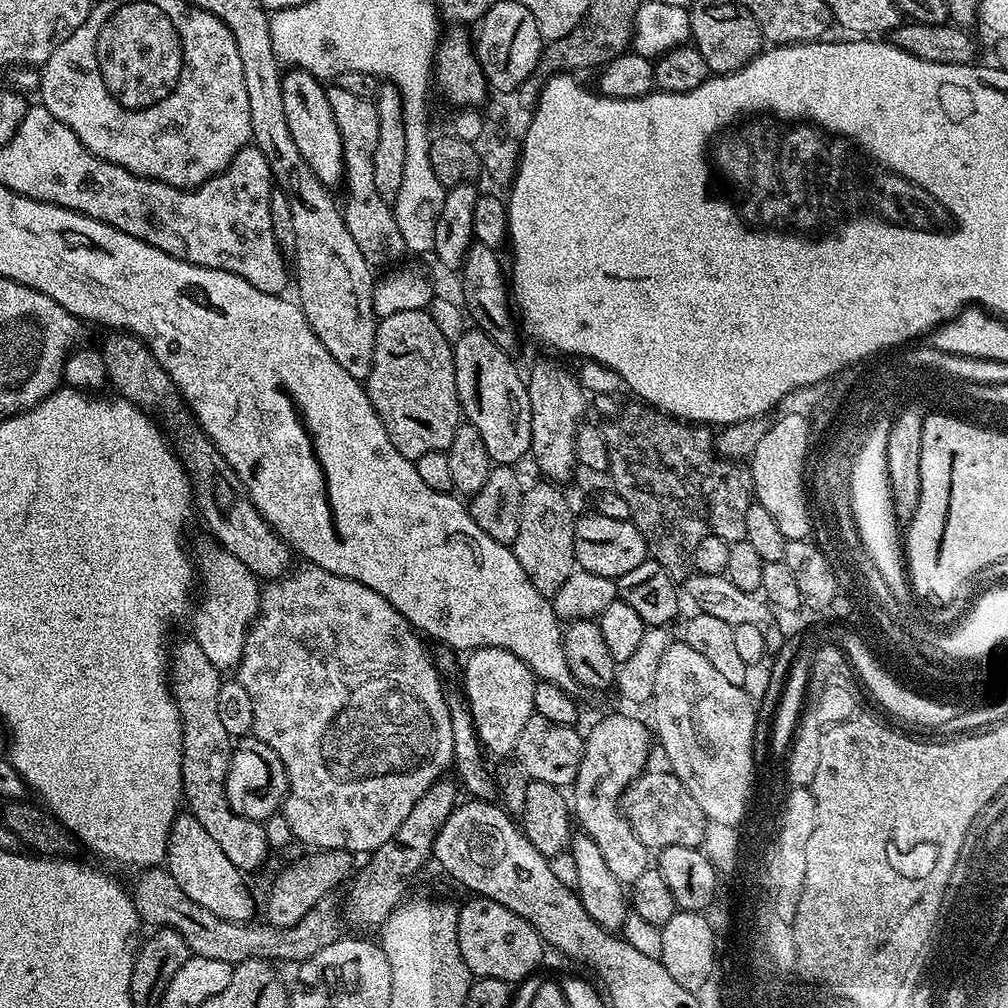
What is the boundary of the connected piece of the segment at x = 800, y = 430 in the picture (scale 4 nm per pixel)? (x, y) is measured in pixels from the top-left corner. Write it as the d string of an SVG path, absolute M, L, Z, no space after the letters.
M792 410L769 423L762 442L750 457L752 491L755 503L766 506L766 511L778 522L778 530L789 540L807 529L808 515L804 500L800 500L800 456L804 456L806 443L806 421L798 410Z

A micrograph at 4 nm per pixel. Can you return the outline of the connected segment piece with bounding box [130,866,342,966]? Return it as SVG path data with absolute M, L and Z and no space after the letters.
M148 866L133 884L130 884L132 900L136 903L136 912L145 925L157 929L169 927L182 934L182 939L189 947L191 955L202 958L215 958L218 962L226 962L233 966L243 960L267 958L269 961L293 960L299 962L318 954L318 950L326 950L335 940L341 939L340 920L342 924L342 908L332 901L331 895L323 896L311 910L306 910L298 922L289 928L273 928L267 922L245 922L235 924L229 920L218 918L218 914L210 914L206 906L198 906L194 898L189 898L174 882L174 878L164 866Z

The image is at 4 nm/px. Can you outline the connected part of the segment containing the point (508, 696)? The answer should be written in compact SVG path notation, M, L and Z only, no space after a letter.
M478 648L467 653L468 661L463 661L462 672L464 668L464 684L462 691L464 699L468 702L468 709L472 712L472 721L476 727L476 737L480 739L480 747L489 757L508 758L516 751L518 734L522 734L522 726L534 715L536 707L534 706L534 690L537 686L537 678L532 671L510 650L501 648Z

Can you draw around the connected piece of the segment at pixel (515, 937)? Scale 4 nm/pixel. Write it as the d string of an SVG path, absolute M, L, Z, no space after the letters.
M472 898L468 905L460 908L458 946L469 973L473 977L502 978L509 982L517 982L516 980L522 979L523 976L530 975L539 966L540 955L546 952L539 934L532 929L532 925L528 921L522 919L518 914L506 910L506 906L483 898Z

